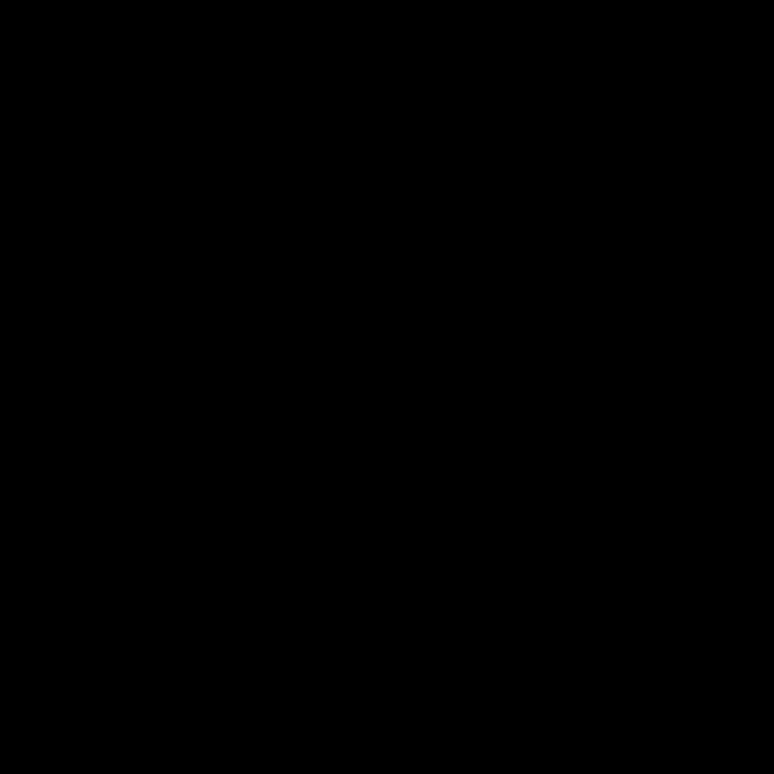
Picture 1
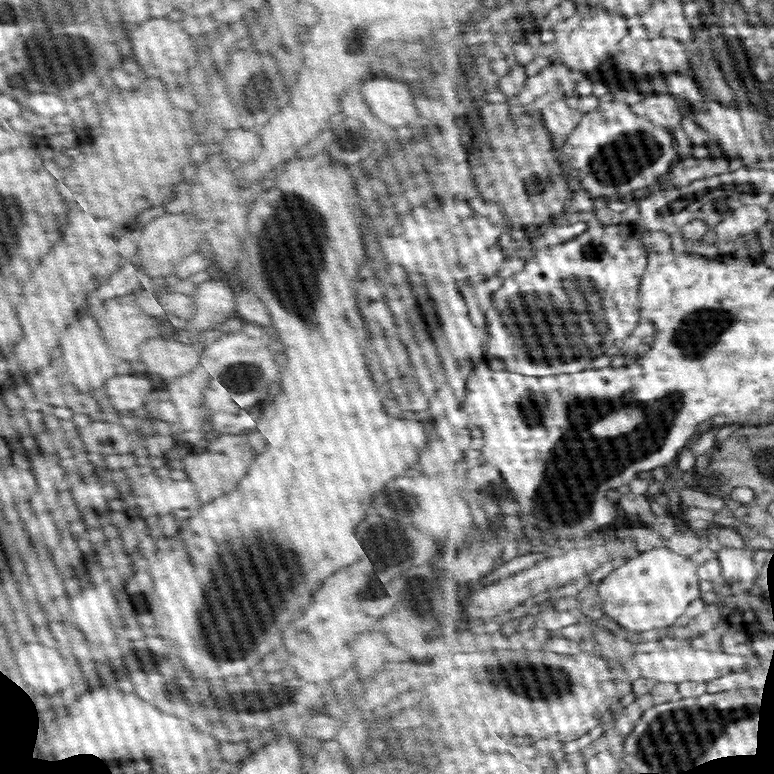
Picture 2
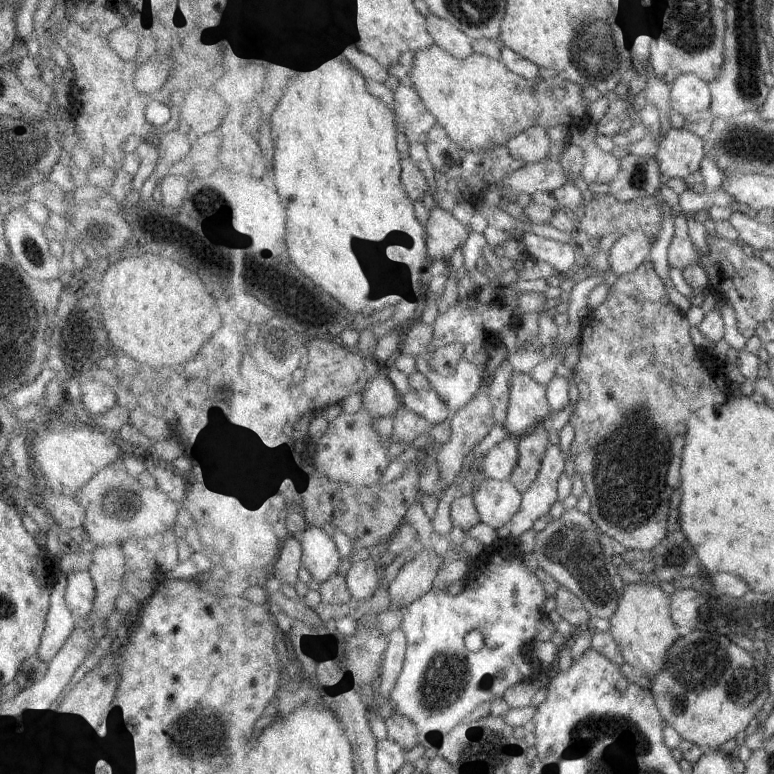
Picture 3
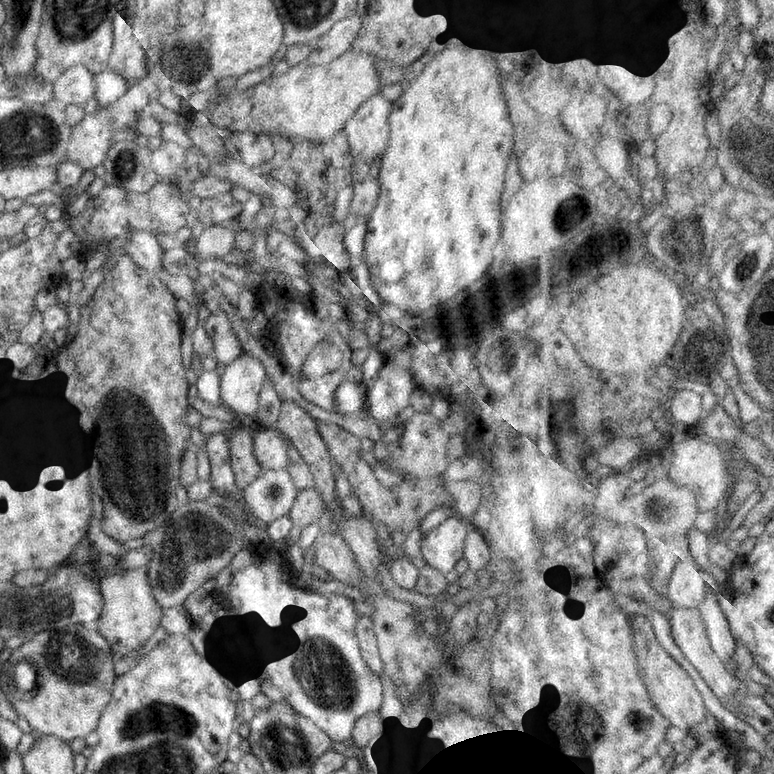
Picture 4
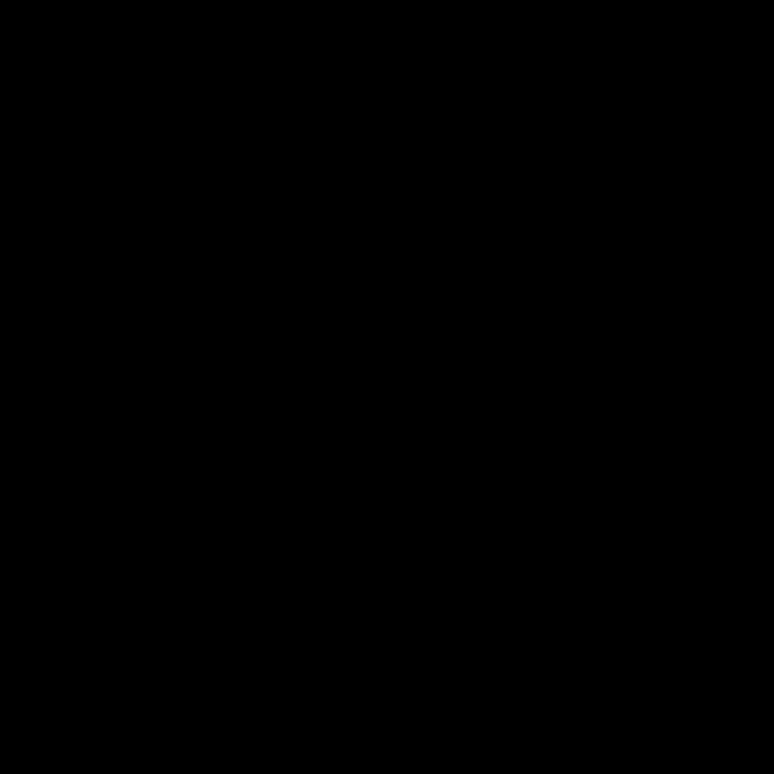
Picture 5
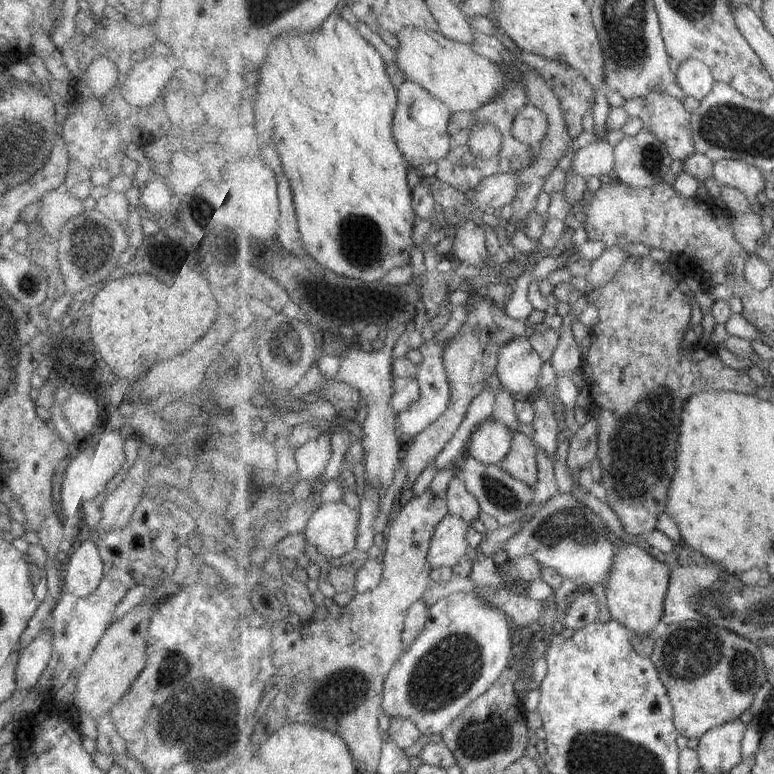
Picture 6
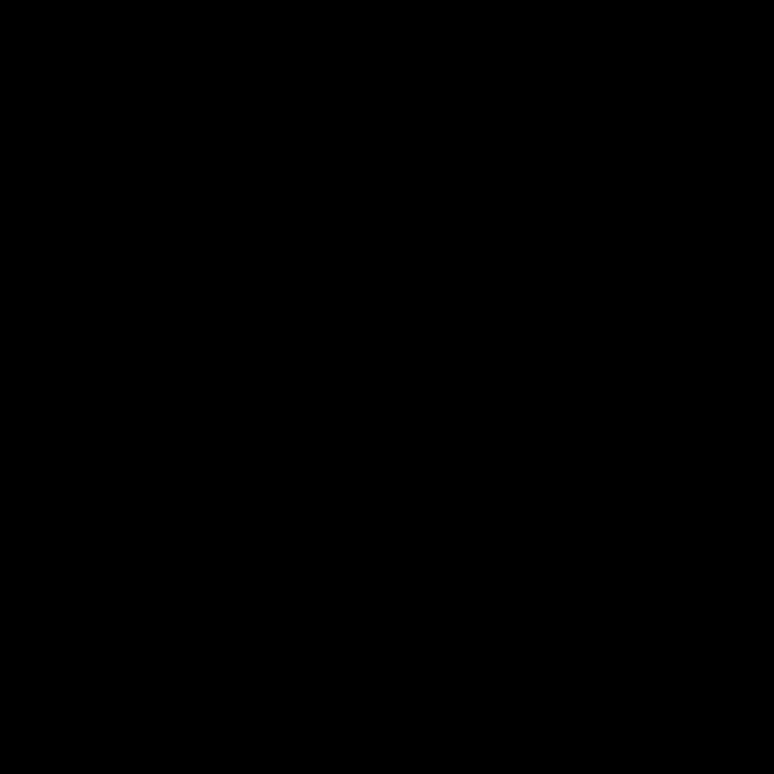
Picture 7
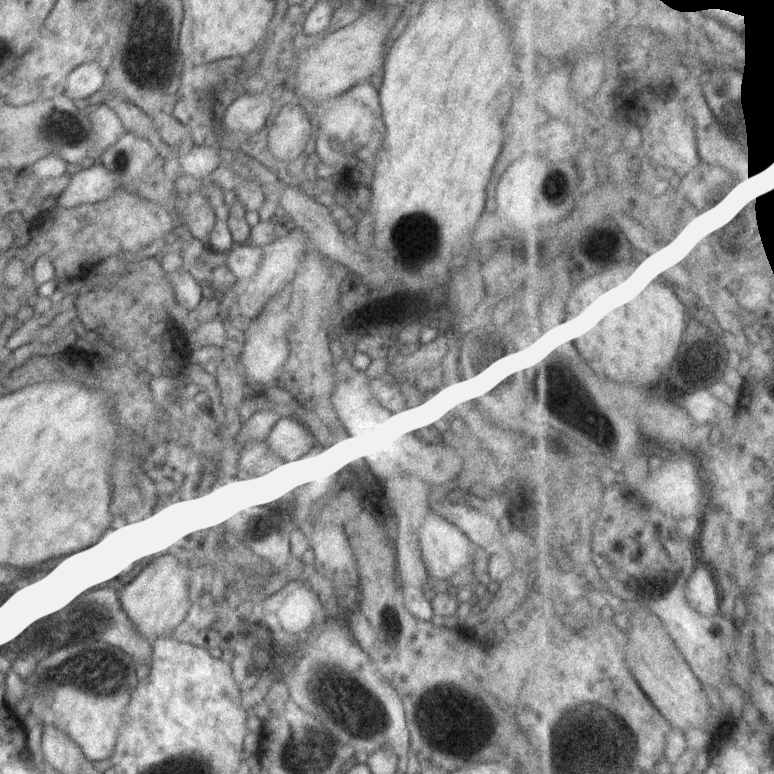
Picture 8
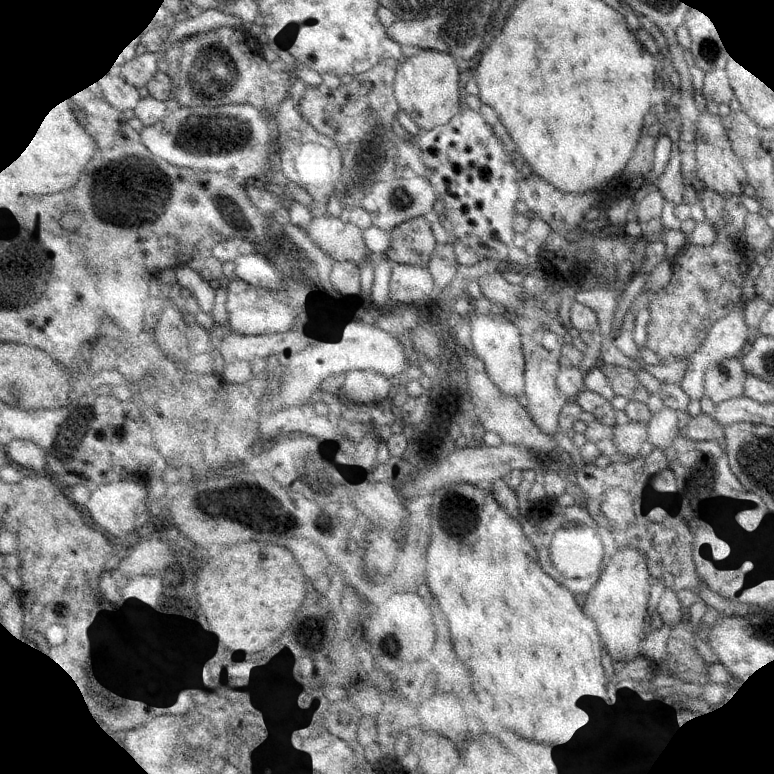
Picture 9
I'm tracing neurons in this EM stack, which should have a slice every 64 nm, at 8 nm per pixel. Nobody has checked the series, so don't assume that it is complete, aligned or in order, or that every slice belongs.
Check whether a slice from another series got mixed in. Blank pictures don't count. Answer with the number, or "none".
2

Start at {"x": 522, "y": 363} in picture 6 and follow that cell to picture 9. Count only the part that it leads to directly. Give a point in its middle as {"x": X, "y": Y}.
{"x": 498, "y": 340}

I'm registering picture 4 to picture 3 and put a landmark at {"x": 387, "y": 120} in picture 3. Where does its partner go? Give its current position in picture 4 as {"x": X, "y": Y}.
{"x": 394, "y": 127}

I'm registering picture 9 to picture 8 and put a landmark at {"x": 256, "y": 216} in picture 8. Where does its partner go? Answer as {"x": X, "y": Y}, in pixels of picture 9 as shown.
{"x": 586, "y": 422}

